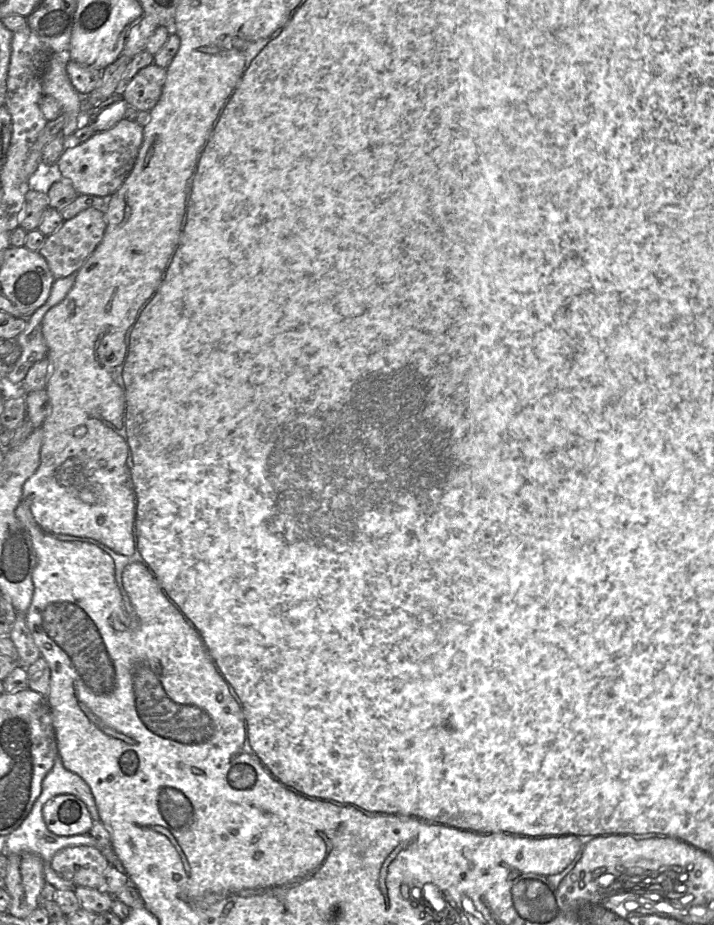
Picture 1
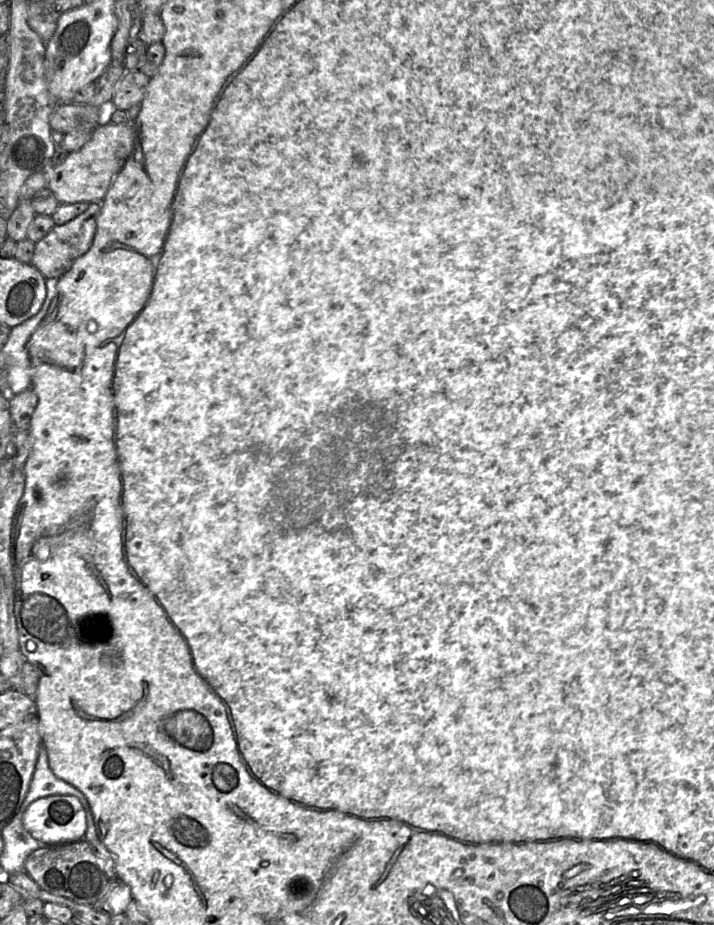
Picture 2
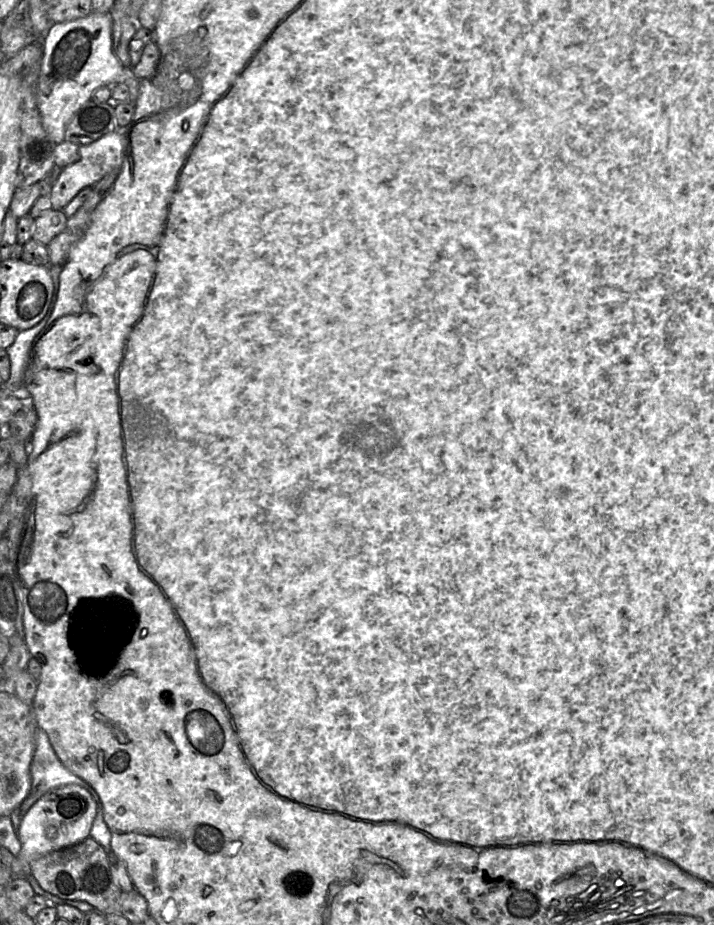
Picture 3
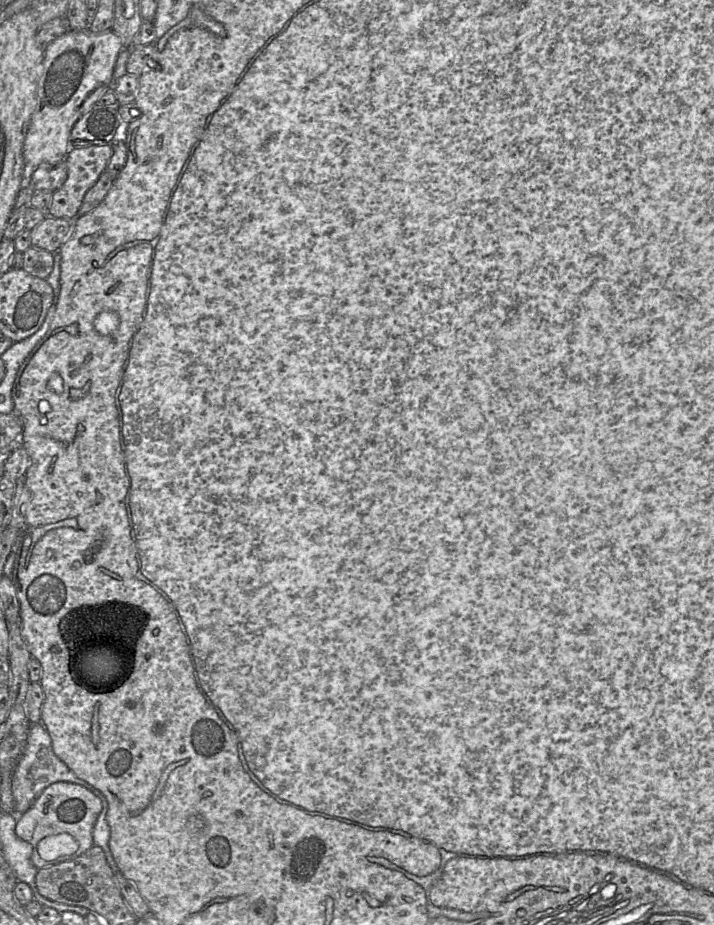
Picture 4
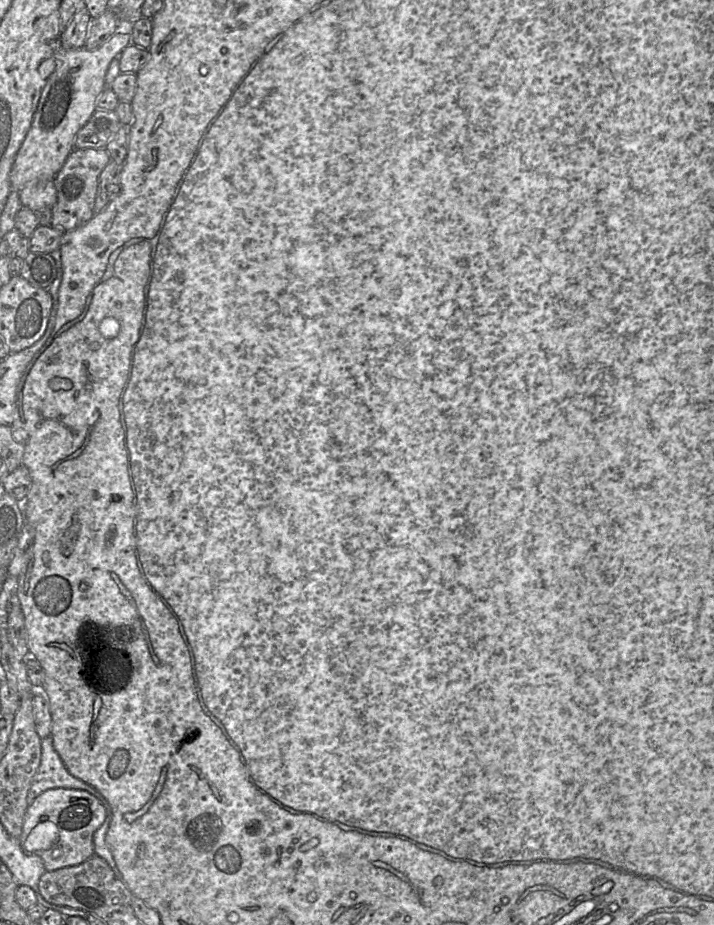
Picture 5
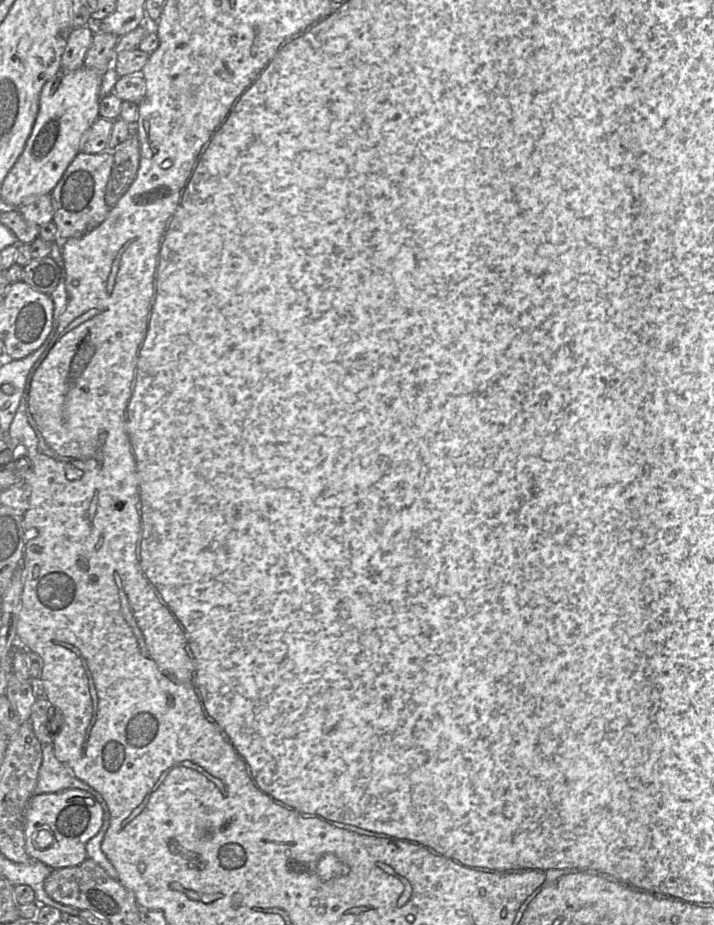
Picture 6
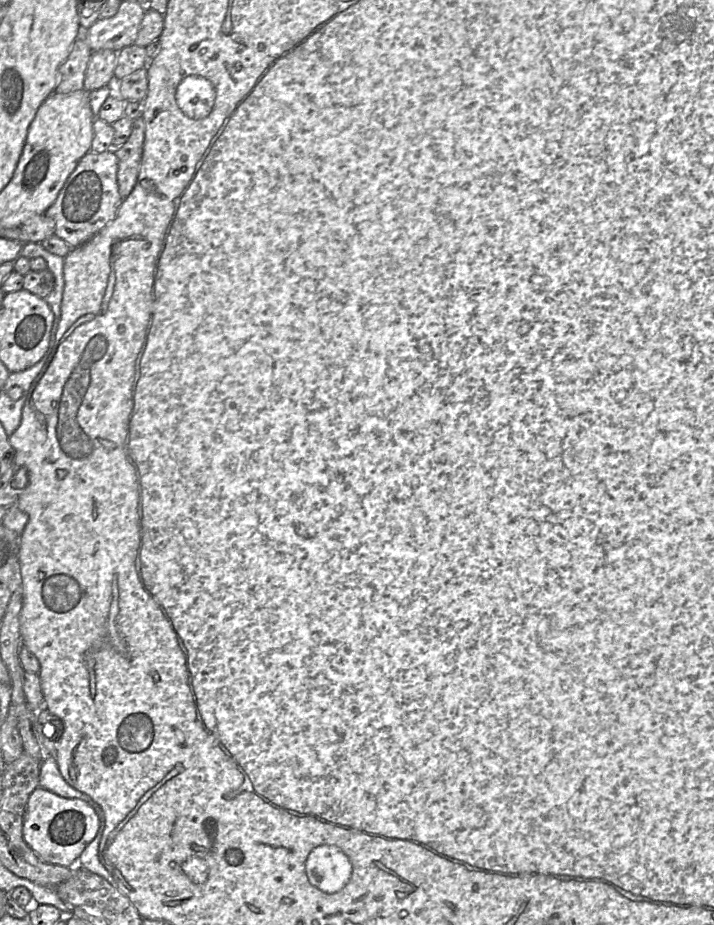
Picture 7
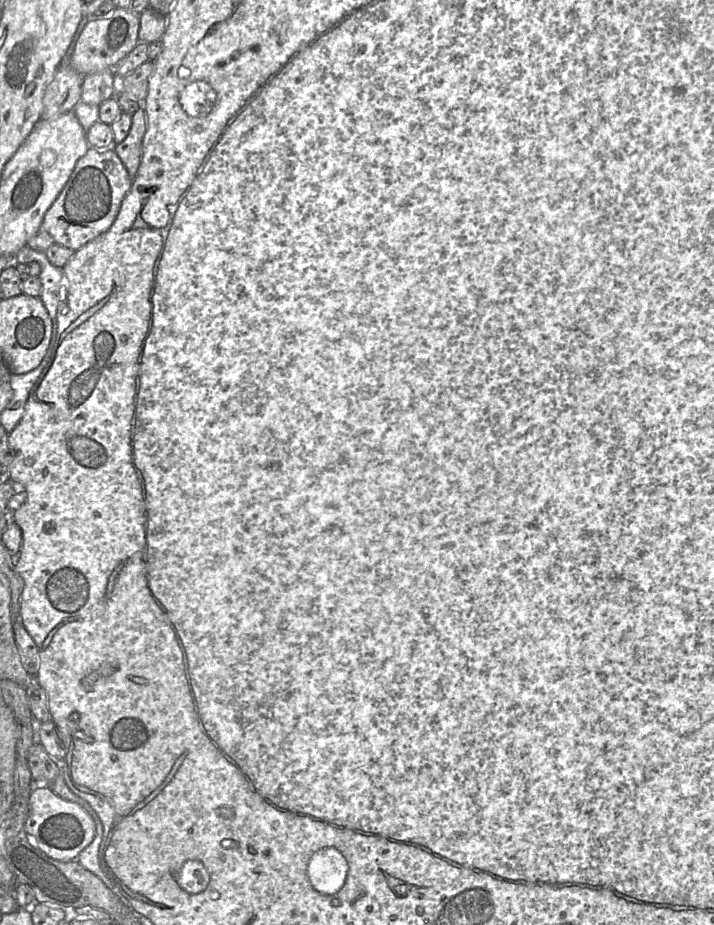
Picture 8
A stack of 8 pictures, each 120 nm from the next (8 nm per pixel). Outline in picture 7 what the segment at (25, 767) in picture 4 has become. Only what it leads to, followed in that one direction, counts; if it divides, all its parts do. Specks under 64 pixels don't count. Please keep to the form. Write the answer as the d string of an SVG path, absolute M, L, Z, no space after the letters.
M45 755L40 765L39 787L44 788L61 797L74 798L90 805L98 817L99 823L103 820L103 814L96 802L85 793L69 785L62 777L57 761L50 755Z

